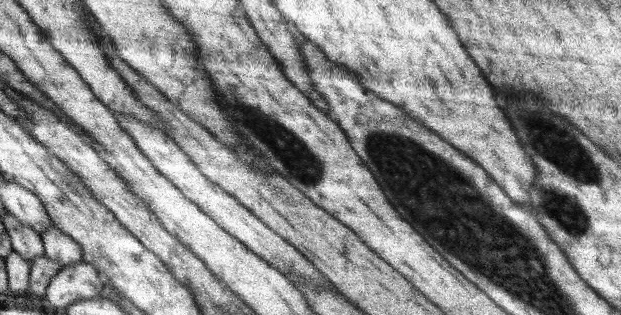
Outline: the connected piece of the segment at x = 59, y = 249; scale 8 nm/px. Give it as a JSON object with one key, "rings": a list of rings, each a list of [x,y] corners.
{"rings":[[[53,223],[40,236],[44,245],[44,256],[57,261],[62,267],[69,267],[83,260],[82,247]]]}

